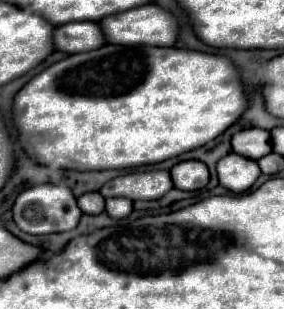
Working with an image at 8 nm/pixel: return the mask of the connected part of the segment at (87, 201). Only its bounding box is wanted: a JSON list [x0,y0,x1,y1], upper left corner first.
[77,192,105,214]

